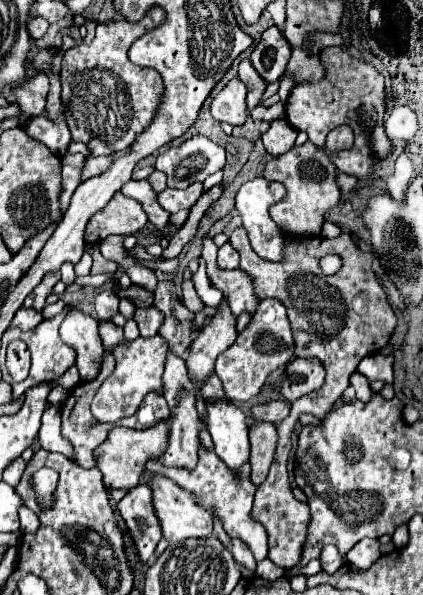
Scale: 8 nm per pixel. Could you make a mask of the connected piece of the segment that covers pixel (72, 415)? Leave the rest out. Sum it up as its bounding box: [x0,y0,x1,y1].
[62,356,114,468]

